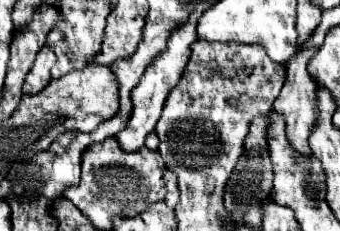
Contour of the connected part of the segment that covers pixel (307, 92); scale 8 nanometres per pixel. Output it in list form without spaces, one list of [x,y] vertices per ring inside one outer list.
[[[298,51],[294,57],[290,57],[290,61],[286,63],[288,75],[286,75],[284,87],[274,101],[274,111],[278,111],[278,115],[282,115],[286,121],[286,137],[290,139],[294,151],[298,151],[300,155],[312,155],[308,139],[310,139],[310,131],[314,131],[314,125],[318,119],[318,107],[316,107],[318,87],[306,69],[312,55],[314,55],[312,51]]]

